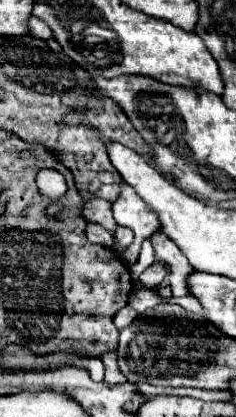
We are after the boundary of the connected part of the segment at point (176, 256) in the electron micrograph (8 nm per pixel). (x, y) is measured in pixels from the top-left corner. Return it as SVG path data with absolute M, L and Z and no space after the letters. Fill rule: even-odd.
M154 237L152 245L156 251L156 261L164 263L168 269L168 283L172 287L172 295L190 295L190 291L186 289L186 277L194 273L194 267L186 261L186 255L168 237Z

